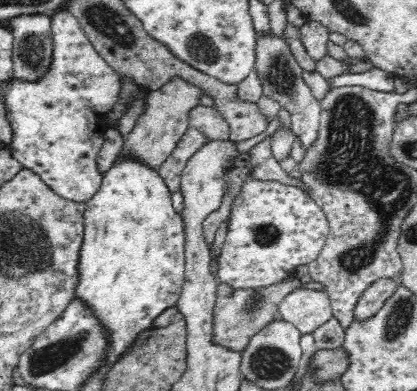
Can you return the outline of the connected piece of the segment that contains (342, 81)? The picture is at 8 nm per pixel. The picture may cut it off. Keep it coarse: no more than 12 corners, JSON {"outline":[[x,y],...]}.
{"outline":[[373,67],[364,72],[334,75],[333,88],[360,85],[393,92],[394,73]]}

